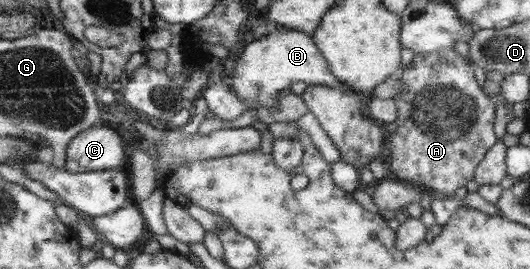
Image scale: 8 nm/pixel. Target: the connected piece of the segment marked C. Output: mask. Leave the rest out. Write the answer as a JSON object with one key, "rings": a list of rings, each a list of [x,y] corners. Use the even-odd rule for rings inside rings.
{"rings":[[[93,126],[79,132],[64,153],[66,170],[85,173],[116,169],[116,166],[127,163],[129,149],[126,140],[112,128]]]}

